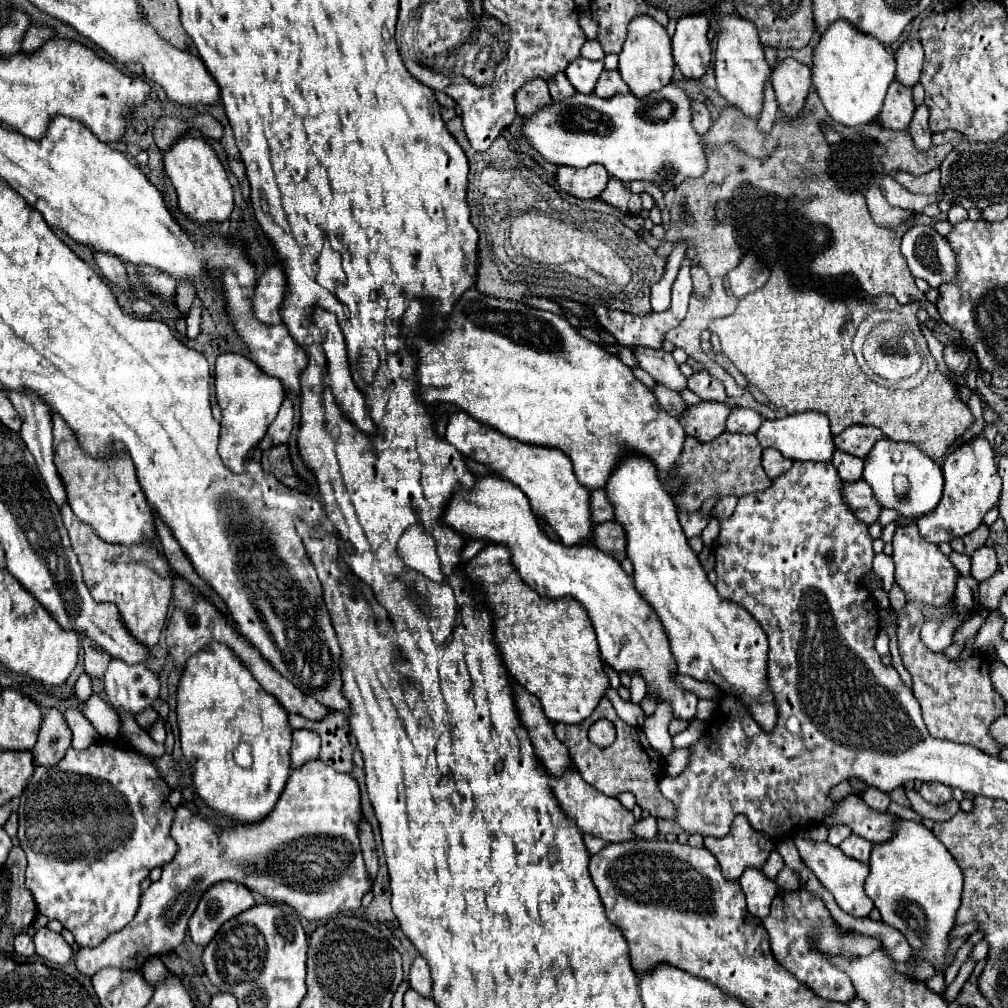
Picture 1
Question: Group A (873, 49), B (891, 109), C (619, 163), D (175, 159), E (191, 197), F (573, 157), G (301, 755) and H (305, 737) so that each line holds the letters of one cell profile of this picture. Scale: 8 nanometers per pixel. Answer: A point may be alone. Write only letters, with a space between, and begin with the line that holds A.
A
B
C F
D E
G H

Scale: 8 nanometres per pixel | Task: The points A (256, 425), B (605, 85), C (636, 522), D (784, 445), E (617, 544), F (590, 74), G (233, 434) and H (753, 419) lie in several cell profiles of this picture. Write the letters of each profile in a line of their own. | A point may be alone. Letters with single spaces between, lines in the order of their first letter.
A G
B
C
D
E
F
H

